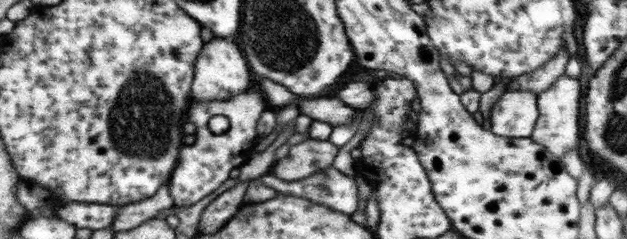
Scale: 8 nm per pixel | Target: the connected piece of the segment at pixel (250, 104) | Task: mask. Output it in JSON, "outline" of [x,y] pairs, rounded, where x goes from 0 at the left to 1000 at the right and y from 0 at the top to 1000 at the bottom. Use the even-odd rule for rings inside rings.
{"outline":[[[396,368],[386,385],[383,402],[373,402],[364,427],[319,427],[309,418],[308,439],[303,444],[300,477],[303,477],[303,510],[313,519],[313,603],[309,611],[297,611],[290,619],[290,678],[284,678],[284,703],[278,720],[271,778],[274,787],[274,816],[281,833],[281,858],[285,866],[301,866],[313,845],[321,841],[322,828],[340,808],[344,787],[351,787],[351,770],[357,753],[364,753],[364,728],[370,703],[380,703],[383,686],[389,686],[386,669],[399,661],[399,628],[405,611],[408,586],[408,519],[411,494],[418,485],[421,452],[431,444],[424,427],[424,397],[416,368]],[[338,485],[360,485],[367,502],[367,536],[354,561],[338,561],[332,536],[332,502]]]}

